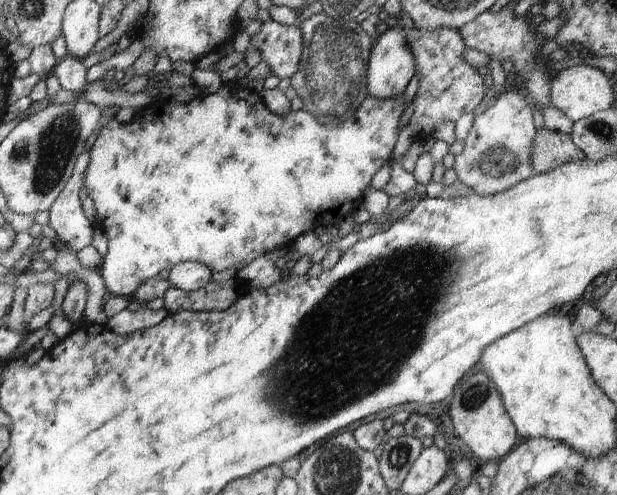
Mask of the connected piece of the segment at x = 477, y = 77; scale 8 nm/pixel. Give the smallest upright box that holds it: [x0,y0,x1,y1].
[404,28,486,139]

